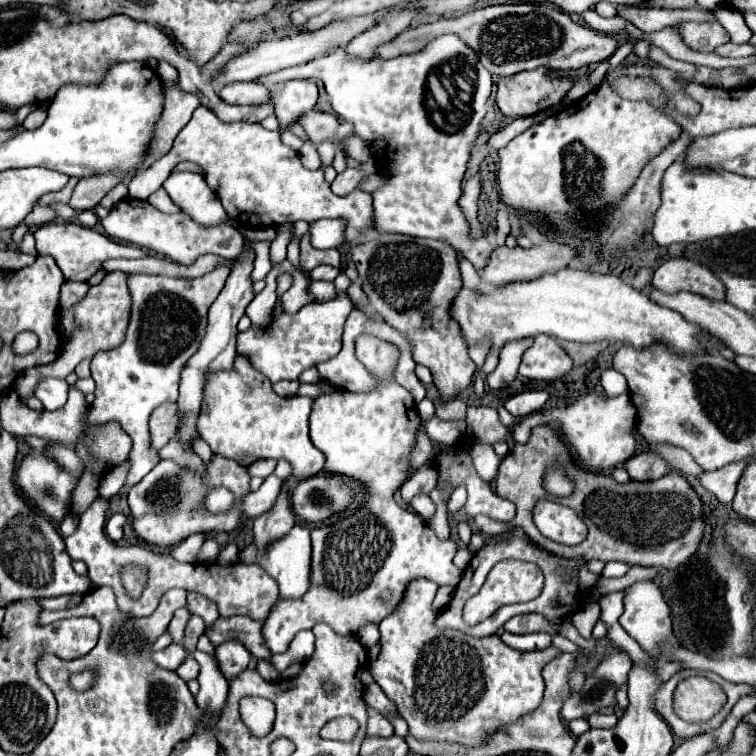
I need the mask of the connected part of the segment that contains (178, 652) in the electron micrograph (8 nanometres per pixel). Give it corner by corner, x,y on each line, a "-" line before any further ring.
171,644
171,646
165,648
165,650
153,652
153,660
155,660
161,668
167,668
167,670
177,670
187,656
189,656
189,652
185,650
183,644

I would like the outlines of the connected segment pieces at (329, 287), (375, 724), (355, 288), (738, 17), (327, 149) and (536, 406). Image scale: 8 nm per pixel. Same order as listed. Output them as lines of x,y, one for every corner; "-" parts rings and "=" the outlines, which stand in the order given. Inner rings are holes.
311,282
309,284
309,294
315,298
315,300
321,300
321,294
327,294
327,300
335,298
339,292
335,290
333,282
=
369,708
369,726
367,726
367,734
369,736
381,736
381,738
389,738
393,736
393,726
389,720
385,720
379,712
375,712
373,708
=
353,282
353,286
347,290
347,294
349,294
349,298
357,304
357,306
367,306
369,302
367,302
367,296
365,296
365,292
361,290
361,284
359,282
=
717,8
713,14
715,14
715,18
721,22
721,26
727,28
727,32
729,32
729,36
731,36
731,42
735,42
735,44
745,44
745,42
749,42
749,38
751,38
753,32
747,28
741,12
729,10
729,8
=
323,142
317,146
319,150
319,156
321,156
321,168
327,168
331,162
333,162
333,156
335,156
335,144
333,142
=
531,390
531,392
521,392
521,394
511,396
505,402
505,408
515,418
523,418
527,414
533,414
533,412
541,410
547,400
549,400
549,392
545,392
545,390

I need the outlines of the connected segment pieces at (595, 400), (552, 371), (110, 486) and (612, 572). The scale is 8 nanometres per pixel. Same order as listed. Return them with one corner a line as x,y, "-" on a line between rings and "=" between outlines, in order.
587,394
567,408
551,410
553,420
561,422
559,434
571,446
571,452
581,466
593,472
609,472
611,468
623,464
635,454
635,422
637,410
627,394
607,398
597,394
=
537,336
533,346
523,354
519,374
533,380
557,380
569,370
569,354
551,336
=
123,462
121,466
117,466
117,468
111,470
109,474
105,474
103,480
101,480
101,486
99,486
99,494
101,494
103,498
113,498
115,494
119,494
119,490
121,490
123,484
125,484
127,470
129,470
129,462
=
607,562
603,568
603,576
607,576
607,578
621,578
627,572
629,572
629,566
621,564
621,562

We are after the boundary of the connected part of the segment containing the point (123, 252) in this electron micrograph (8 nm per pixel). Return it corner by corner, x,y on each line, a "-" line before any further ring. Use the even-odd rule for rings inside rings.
51,222
51,224
39,226
33,230
33,236
37,240
37,252
55,258
65,280
89,280
101,268
101,264
109,258
143,258
143,256
147,256
147,252
137,246
113,242
93,228
85,228
85,226
73,224
73,222

